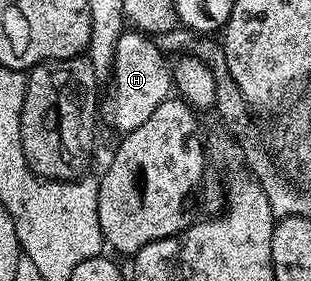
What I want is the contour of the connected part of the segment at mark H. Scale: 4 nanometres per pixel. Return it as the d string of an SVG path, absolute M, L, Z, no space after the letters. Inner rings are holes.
M124 30L115 46L115 60L111 66L109 82L111 96L106 96L107 123L116 127L119 133L137 129L150 115L157 110L157 105L164 103L173 91L173 71L167 67L167 59L152 36L138 30Z

